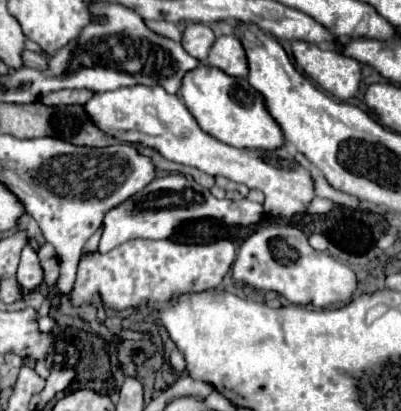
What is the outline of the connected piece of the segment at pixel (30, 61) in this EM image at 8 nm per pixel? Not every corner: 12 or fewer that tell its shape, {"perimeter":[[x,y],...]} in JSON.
{"perimeter":[[23,52],[23,62],[31,68],[47,68],[45,54]]}

